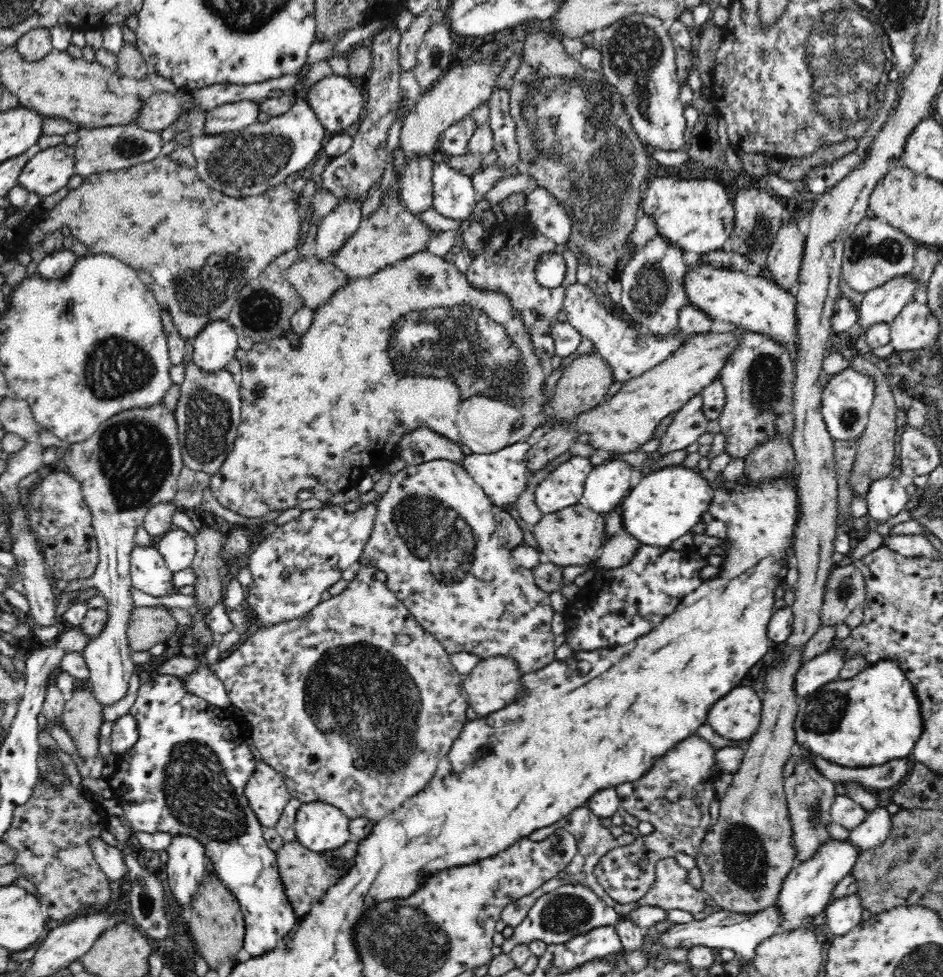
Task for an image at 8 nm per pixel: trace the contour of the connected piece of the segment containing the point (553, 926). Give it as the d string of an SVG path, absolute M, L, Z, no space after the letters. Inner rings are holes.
M562 885L543 894L530 908L522 922L513 929L513 936L506 939L500 946L501 952L509 954L514 946L528 944L530 940L541 940L547 945L562 944L576 934L584 934L596 926L615 926L619 914L609 904L606 904L592 889L582 885Z

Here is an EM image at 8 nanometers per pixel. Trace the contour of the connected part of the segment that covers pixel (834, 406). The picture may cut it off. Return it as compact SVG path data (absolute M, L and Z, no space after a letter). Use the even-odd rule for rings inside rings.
M852 367L842 370L828 382L823 389L821 413L827 431L833 436L834 440L850 440L850 438L854 438L854 436L858 436L858 434L865 431L875 389L881 387L884 382L885 377L880 381L871 376L858 373Z

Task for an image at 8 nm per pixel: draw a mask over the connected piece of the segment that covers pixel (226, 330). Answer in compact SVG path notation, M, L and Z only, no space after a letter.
M226 320L208 323L194 338L192 361L202 373L222 370L238 350L236 331Z

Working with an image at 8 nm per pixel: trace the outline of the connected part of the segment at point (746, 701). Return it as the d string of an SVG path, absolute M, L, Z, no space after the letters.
M751 686L733 688L709 710L706 722L728 740L750 739L761 725L761 696Z

